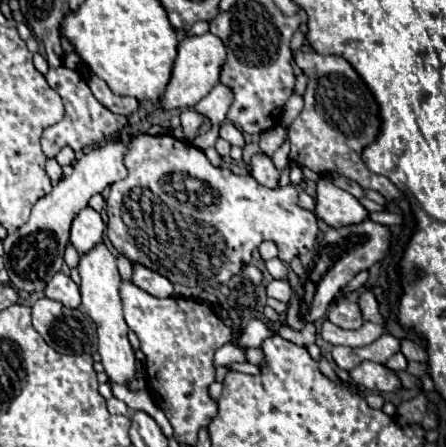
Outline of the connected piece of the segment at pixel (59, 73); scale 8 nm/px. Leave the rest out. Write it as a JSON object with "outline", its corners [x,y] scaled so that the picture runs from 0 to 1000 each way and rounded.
{"outline":[[[137,145],[137,150],[128,150],[128,154],[110,154],[110,163],[101,168],[101,177],[105,177],[105,186],[137,213],[141,235],[146,235],[146,262],[141,262],[132,275],[123,275],[123,280],[114,280],[114,284],[105,284],[105,289],[96,293],[92,329],[96,329],[96,342],[101,342],[105,351],[123,351],[146,324],[155,324],[164,338],[177,338],[177,333],[186,333],[186,329],[195,329],[195,324],[226,320],[226,315],[235,315],[235,311],[262,302],[262,298],[280,284],[285,266],[280,266],[276,257],[258,257],[258,253],[240,248],[240,244],[209,217],[204,199],[200,199],[195,186],[177,172],[173,159],[150,154],[146,145]]]}

